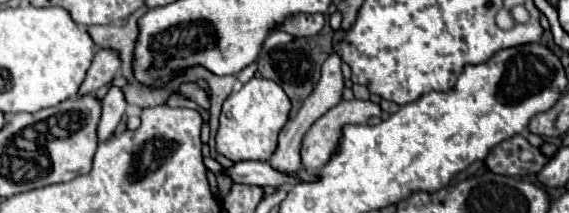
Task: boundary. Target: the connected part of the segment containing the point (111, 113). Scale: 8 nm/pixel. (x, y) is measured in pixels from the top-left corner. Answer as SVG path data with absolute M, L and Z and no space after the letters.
M110 86L104 100L102 100L102 120L98 124L98 138L106 140L112 136L116 124L120 122L120 118L126 112L126 98L124 98L124 90L118 86Z

